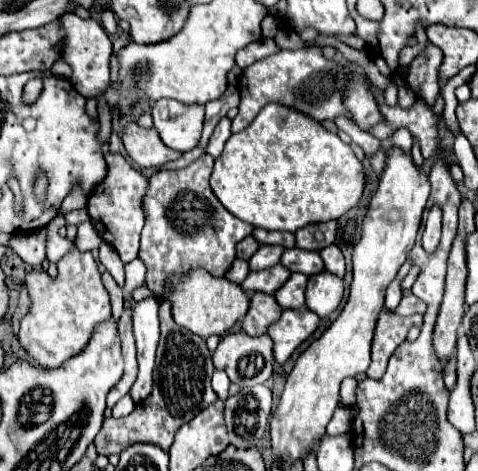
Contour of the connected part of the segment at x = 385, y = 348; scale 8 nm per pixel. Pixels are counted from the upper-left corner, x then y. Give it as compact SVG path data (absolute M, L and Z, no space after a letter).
M382 313L376 323L374 331L374 341L372 341L372 363L366 371L368 377L380 379L386 371L386 363L396 349L406 339L406 333L410 327L420 325L422 315L412 315L412 317L398 317L394 313Z

